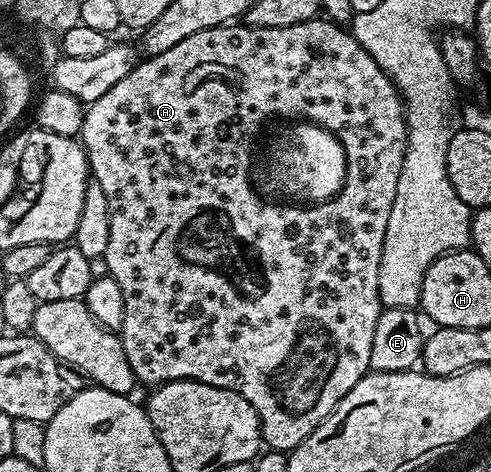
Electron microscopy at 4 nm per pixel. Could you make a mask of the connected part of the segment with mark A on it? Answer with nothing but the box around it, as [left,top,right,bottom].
[81,18,407,454]

